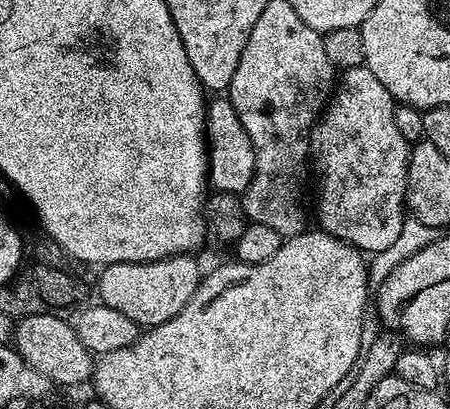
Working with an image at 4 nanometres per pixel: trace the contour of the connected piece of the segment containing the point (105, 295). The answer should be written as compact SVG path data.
M173 254L171 258L155 262L117 262L101 267L99 274L102 275L98 278L97 301L108 308L116 308L116 312L128 316L128 320L140 328L149 328L172 320L172 316L192 300L204 270L198 267L194 256Z

